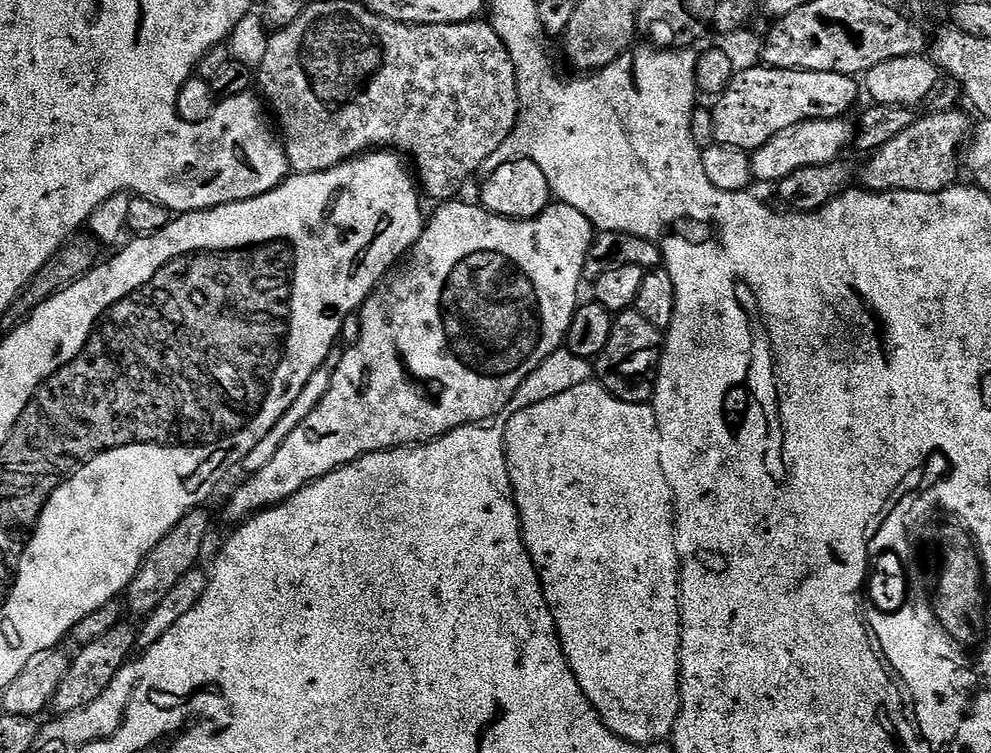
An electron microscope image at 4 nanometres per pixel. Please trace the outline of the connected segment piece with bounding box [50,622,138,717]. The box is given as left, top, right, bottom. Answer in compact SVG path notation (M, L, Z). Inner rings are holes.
M121 622L107 630L106 634L102 634L100 638L83 645L79 649L80 653L72 656L72 665L66 670L52 699L51 711L56 711L57 717L69 716L71 712L80 712L86 706L90 706L90 702L97 700L102 693L107 691L110 682L114 682L114 678L137 651L137 635L135 627L131 628L127 622Z

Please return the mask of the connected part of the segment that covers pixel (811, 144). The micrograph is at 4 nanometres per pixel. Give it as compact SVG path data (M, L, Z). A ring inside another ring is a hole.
M841 118L838 120L808 120L793 128L788 128L782 134L770 138L761 148L751 153L752 175L757 181L772 180L779 182L794 170L802 166L822 166L845 155L844 151L850 148L854 140L854 124L851 119Z

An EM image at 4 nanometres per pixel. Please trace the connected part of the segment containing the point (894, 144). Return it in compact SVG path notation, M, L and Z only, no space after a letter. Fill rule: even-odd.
M932 112L929 116L921 115L909 128L902 130L902 134L898 134L898 138L886 142L886 146L882 146L877 152L871 153L869 160L872 161L864 168L863 187L870 192L940 192L943 188L953 187L957 183L956 171L962 168L962 149L969 143L973 131L974 120L971 120L964 112Z

